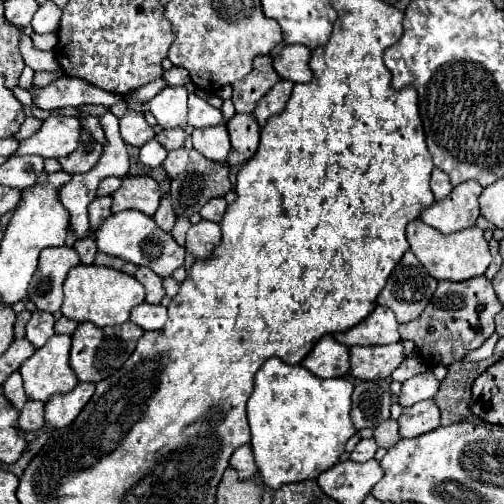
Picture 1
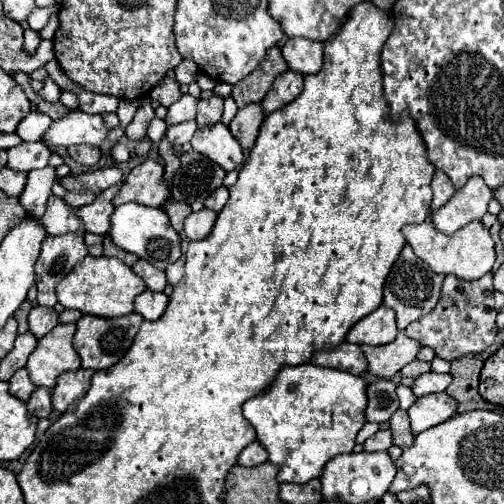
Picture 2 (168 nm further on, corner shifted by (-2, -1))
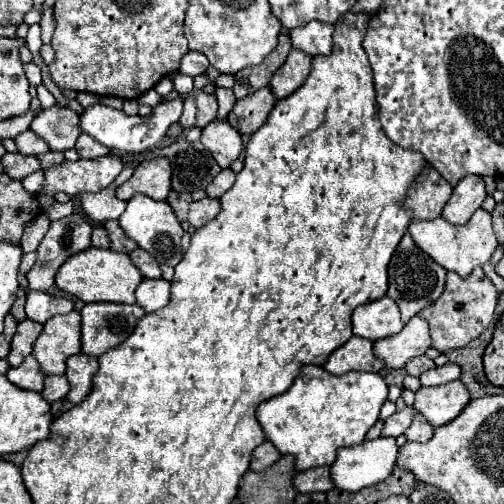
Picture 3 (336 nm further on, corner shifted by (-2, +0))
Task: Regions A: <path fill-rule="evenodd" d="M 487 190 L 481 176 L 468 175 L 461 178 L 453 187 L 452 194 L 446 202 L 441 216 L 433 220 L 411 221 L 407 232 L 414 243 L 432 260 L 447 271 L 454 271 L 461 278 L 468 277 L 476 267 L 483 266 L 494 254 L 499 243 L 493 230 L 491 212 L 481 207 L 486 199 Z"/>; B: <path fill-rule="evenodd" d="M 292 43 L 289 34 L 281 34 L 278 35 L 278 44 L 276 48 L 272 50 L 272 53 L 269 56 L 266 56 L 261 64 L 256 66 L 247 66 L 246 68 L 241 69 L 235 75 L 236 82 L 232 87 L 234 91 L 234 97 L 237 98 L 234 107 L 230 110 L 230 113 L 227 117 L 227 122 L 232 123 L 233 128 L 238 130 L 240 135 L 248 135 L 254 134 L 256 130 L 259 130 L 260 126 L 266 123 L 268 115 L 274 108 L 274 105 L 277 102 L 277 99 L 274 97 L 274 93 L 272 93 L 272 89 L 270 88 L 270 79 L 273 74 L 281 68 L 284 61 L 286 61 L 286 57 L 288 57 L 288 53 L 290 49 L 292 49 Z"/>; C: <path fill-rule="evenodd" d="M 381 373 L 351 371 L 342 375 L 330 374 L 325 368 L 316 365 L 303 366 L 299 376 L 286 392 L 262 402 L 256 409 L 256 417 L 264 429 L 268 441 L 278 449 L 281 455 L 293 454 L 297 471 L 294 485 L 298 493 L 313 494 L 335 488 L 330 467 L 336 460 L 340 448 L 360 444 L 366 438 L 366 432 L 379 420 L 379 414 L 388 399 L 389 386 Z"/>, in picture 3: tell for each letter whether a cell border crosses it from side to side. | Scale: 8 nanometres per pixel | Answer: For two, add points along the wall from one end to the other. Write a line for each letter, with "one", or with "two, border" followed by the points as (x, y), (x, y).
A: two, border (480, 207), (463, 224), (454, 224), (440, 216)
B: two, border (268, 86), (264, 85), (237, 100)
C: two, border (330, 465), (318, 465), (297, 471)

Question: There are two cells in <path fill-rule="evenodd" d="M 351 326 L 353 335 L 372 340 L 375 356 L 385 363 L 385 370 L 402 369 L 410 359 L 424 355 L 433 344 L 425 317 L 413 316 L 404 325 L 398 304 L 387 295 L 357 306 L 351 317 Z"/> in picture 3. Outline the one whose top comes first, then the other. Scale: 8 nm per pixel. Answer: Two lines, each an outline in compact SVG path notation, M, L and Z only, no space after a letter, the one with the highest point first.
M384 295L382 298L357 306L351 317L353 335L376 342L394 336L404 328L398 304Z
M417 315L398 334L373 342L373 350L376 358L385 363L385 370L402 369L410 359L424 355L432 344L428 321Z

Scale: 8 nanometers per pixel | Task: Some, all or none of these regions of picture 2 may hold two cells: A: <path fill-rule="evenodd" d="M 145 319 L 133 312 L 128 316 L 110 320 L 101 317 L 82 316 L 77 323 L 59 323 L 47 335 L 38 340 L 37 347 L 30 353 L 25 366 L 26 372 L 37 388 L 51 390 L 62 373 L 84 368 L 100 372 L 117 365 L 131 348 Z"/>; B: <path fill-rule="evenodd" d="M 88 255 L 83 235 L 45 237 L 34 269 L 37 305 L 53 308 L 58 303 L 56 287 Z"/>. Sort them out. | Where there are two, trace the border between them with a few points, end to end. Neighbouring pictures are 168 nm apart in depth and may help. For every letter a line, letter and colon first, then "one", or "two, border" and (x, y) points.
A: two, border (75, 323), (76, 330), (73, 334), (72, 345), (79, 356), (81, 367)
B: one

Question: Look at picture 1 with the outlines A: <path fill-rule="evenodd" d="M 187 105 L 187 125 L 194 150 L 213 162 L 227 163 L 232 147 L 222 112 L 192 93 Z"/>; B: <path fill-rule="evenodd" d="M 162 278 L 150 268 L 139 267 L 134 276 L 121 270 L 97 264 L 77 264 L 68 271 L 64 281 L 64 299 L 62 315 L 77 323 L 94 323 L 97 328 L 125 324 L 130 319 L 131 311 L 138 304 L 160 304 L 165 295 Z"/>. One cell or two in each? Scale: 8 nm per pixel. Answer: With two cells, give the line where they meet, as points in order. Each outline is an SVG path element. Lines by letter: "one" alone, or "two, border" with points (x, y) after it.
A: two, border (224, 125), (220, 124), (190, 130)
B: two, border (135, 276), (144, 289), (145, 301)

